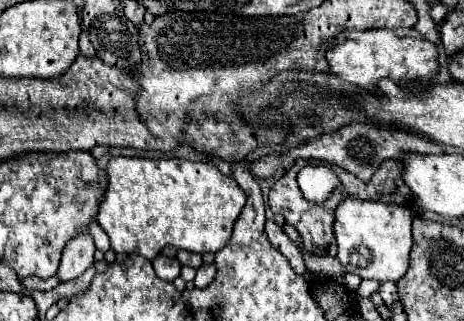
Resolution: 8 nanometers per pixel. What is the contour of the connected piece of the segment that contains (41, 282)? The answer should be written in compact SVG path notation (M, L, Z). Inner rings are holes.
M53 275L53 277L49 277L49 279L29 277L29 279L21 279L21 281L23 281L23 285L25 285L27 289L37 289L37 291L51 291L51 289L55 289L55 287L61 283L61 279L59 279L57 275Z

